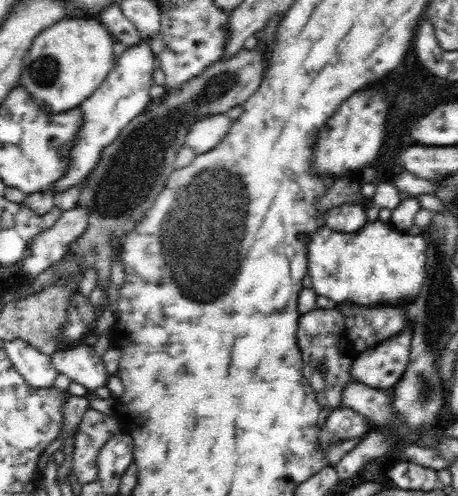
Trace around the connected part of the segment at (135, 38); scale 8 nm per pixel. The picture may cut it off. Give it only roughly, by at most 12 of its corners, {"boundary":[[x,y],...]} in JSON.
{"boundary":[[112,1],[98,20],[117,42],[135,45],[142,37]]}

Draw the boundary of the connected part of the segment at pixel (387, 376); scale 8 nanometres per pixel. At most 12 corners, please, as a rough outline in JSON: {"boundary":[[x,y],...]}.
{"boundary":[[414,324],[352,362],[352,379],[391,390],[406,370]]}

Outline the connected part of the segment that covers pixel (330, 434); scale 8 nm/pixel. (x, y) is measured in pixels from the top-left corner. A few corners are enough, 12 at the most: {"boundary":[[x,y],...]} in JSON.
{"boundary":[[346,407],[332,409],[319,427],[316,449],[364,437],[368,418]]}

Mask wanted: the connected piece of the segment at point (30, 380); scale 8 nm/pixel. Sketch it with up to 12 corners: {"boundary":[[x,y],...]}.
{"boundary":[[22,338],[1,349],[26,386],[49,388],[59,374],[48,355]]}

